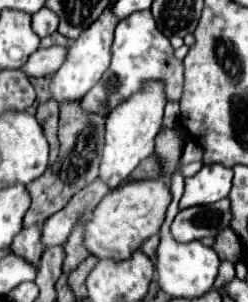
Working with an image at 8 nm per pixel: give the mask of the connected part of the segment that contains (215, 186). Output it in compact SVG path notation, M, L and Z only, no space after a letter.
M206 164L196 176L186 178L186 190L180 200L180 208L214 204L222 198L228 198L230 188L232 188L232 168L220 164Z

